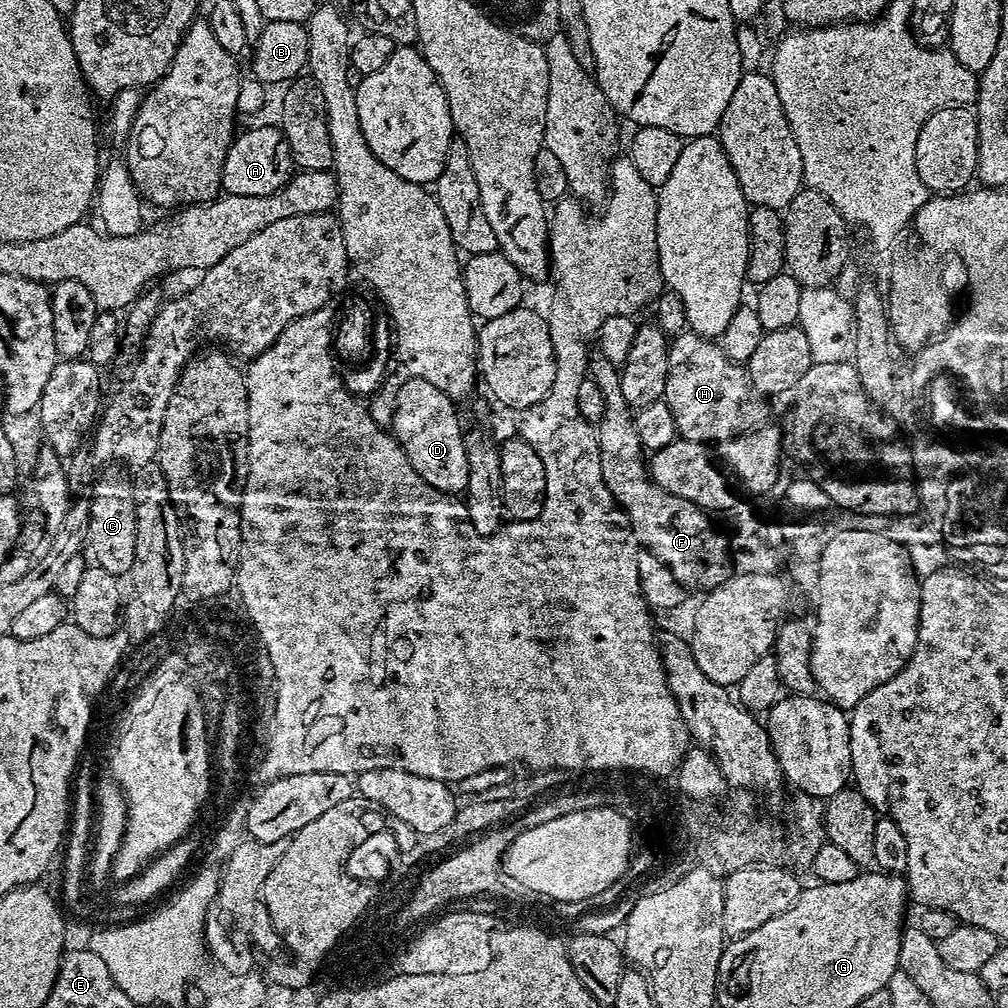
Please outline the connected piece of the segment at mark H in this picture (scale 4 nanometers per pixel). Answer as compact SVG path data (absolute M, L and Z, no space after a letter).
M694 331L683 332L668 345L668 373L666 374L665 402L674 414L674 426L679 439L693 440L699 444L715 444L718 440L733 440L743 432L761 427L768 416L768 408L763 399L754 391L744 364L735 364L720 349L715 339L700 336Z

